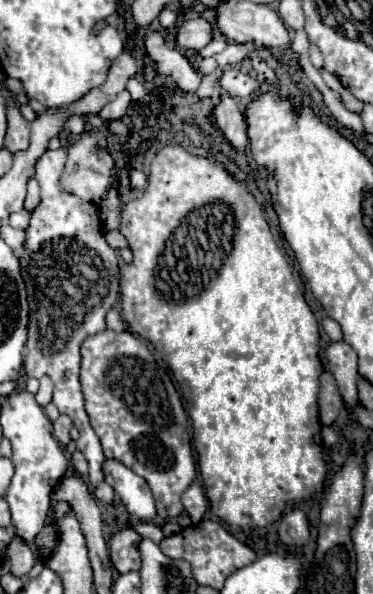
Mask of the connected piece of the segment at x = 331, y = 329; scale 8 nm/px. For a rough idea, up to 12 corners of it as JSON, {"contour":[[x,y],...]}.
{"contour":[[332,318],[322,320],[330,340],[342,340],[340,326]]}

